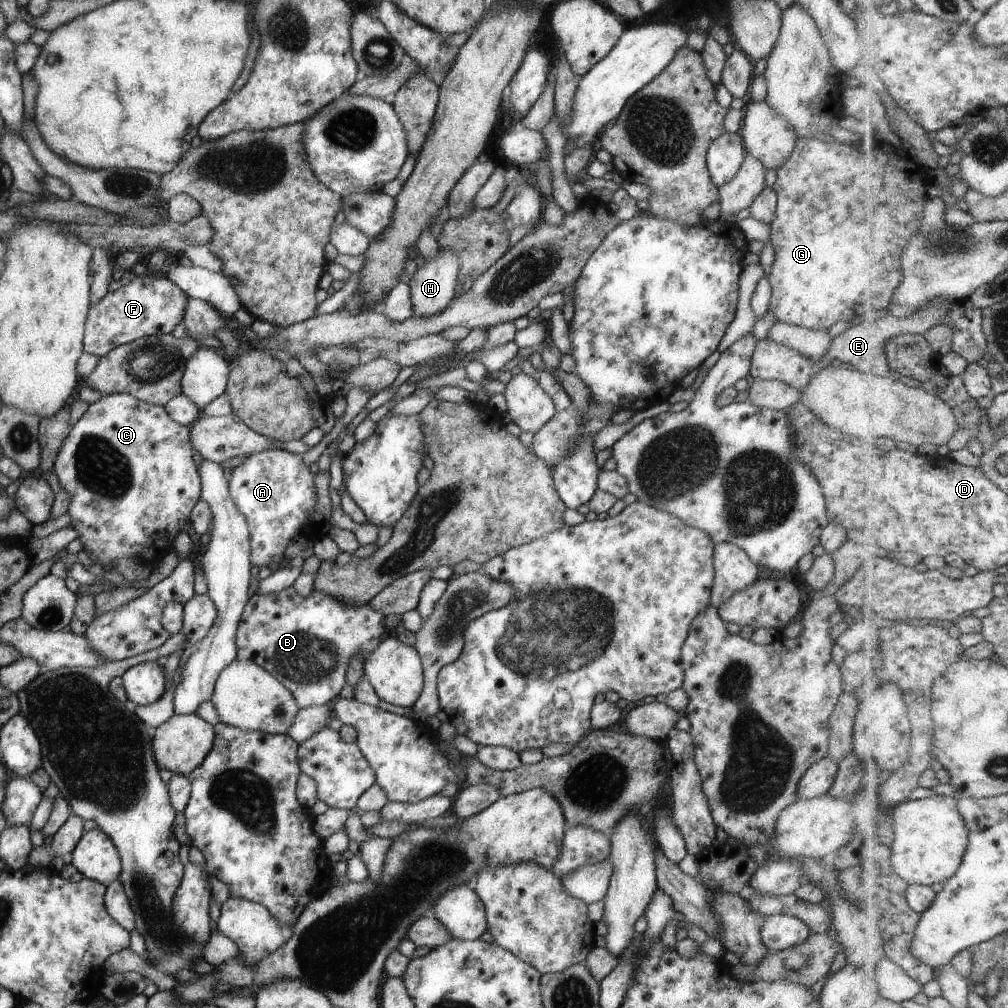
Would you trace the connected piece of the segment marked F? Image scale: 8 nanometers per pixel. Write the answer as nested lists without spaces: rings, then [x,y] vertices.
[[[129,274],[129,283],[89,307],[84,322],[82,352],[102,357],[120,344],[142,336],[169,334],[182,321],[188,296],[167,277]]]

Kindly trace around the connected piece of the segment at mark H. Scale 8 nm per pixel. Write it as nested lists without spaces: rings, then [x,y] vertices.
[[[439,248],[433,260],[417,268],[408,285],[413,317],[433,316],[452,301],[458,270],[458,256],[452,250]]]

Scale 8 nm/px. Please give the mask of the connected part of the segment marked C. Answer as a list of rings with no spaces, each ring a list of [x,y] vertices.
[[[125,393],[103,395],[99,400],[91,403],[87,407],[87,410],[72,423],[68,435],[60,444],[52,469],[60,484],[60,488],[68,492],[69,498],[66,513],[70,516],[71,527],[77,532],[76,538],[79,539],[79,542],[82,545],[81,550],[86,552],[87,556],[92,560],[91,562],[98,562],[103,568],[105,565],[108,565],[109,570],[115,572],[117,571],[114,567],[114,562],[118,558],[133,558],[146,565],[153,563],[159,564],[163,556],[171,551],[172,540],[180,531],[179,526],[188,520],[191,509],[197,500],[201,500],[198,466],[195,466],[193,463],[191,454],[192,446],[190,443],[188,427],[172,421],[164,407],[137,400]]]

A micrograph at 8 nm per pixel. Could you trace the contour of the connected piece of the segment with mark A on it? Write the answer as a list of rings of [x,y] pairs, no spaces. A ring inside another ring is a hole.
[[[265,449],[251,454],[243,463],[232,468],[228,476],[228,493],[233,499],[235,506],[245,517],[250,542],[250,564],[251,566],[268,566],[268,562],[275,557],[283,556],[283,549],[296,534],[315,539],[313,530],[307,516],[312,512],[313,505],[317,502],[313,476],[307,466],[301,464],[299,455],[291,454],[277,449]]]

